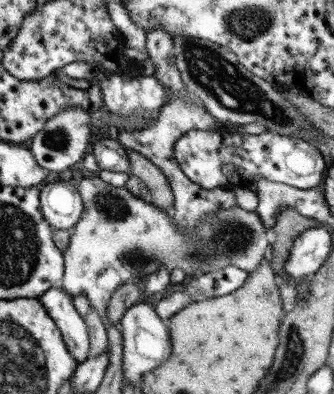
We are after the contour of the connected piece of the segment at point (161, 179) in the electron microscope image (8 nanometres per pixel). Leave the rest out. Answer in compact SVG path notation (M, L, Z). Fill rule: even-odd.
M126 148L125 152L130 162L130 175L137 176L149 187L148 200L156 207L171 212L174 204L174 192L165 174L156 164L133 149Z

